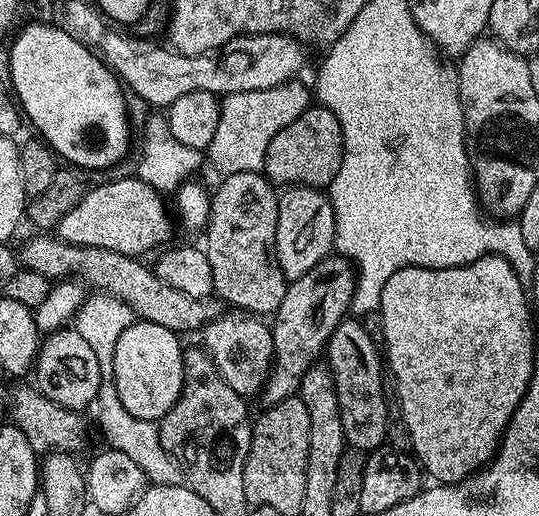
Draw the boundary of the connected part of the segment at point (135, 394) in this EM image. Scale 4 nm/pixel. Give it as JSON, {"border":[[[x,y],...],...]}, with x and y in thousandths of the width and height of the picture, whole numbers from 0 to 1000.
{"border":[[[252,618],[250,626],[236,634],[217,655],[217,678],[210,678],[210,733],[217,740],[217,771],[224,771],[224,787],[239,795],[254,810],[301,814],[328,779],[340,754],[340,676],[332,667],[334,653],[321,640],[306,640],[306,632],[291,632],[291,624]]]}

